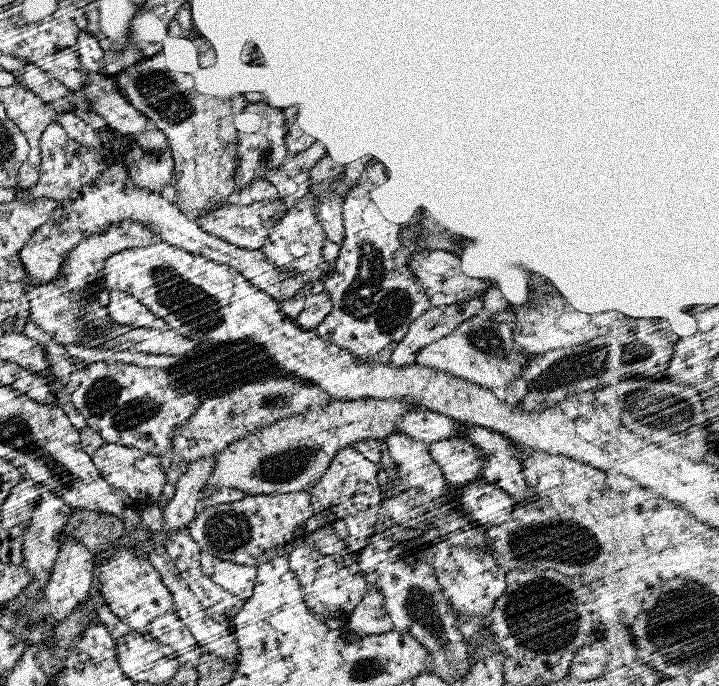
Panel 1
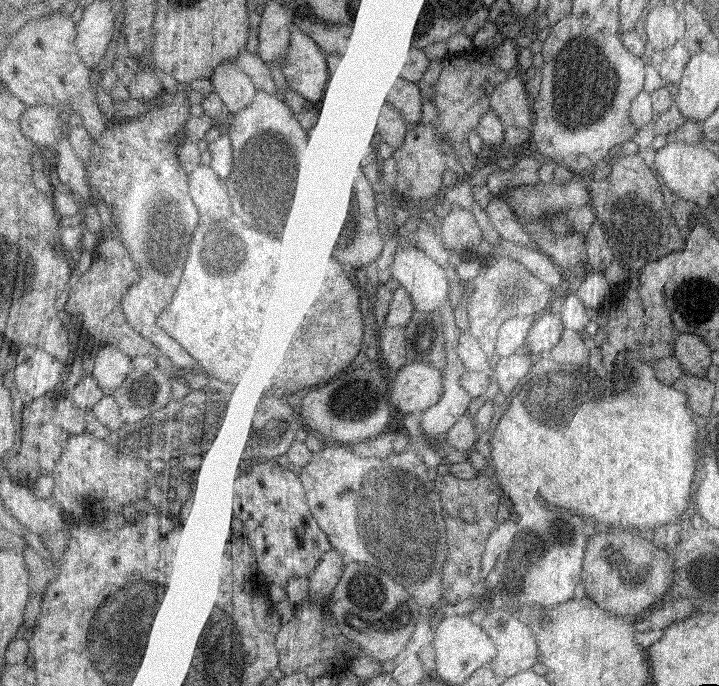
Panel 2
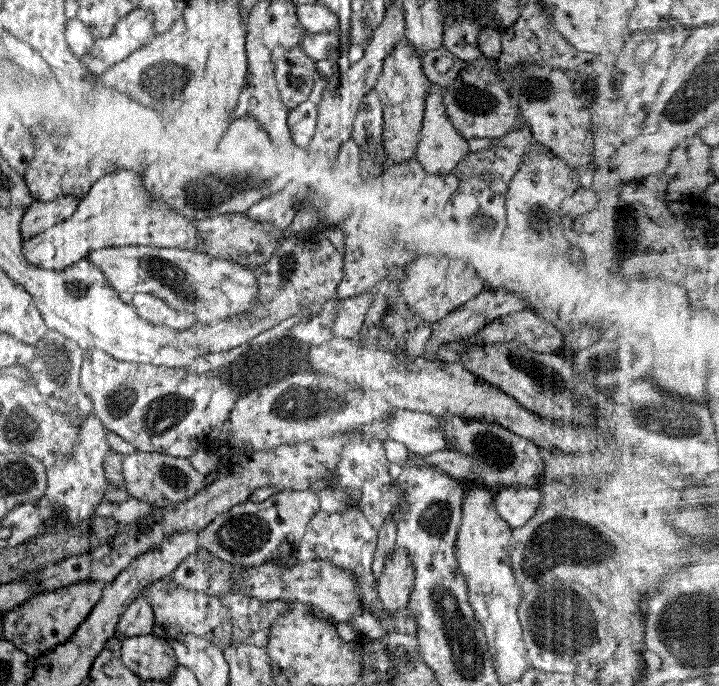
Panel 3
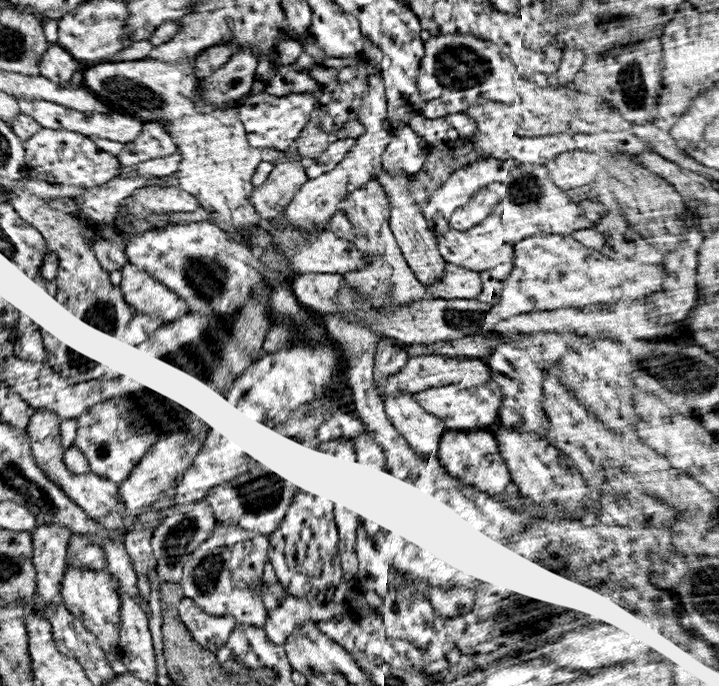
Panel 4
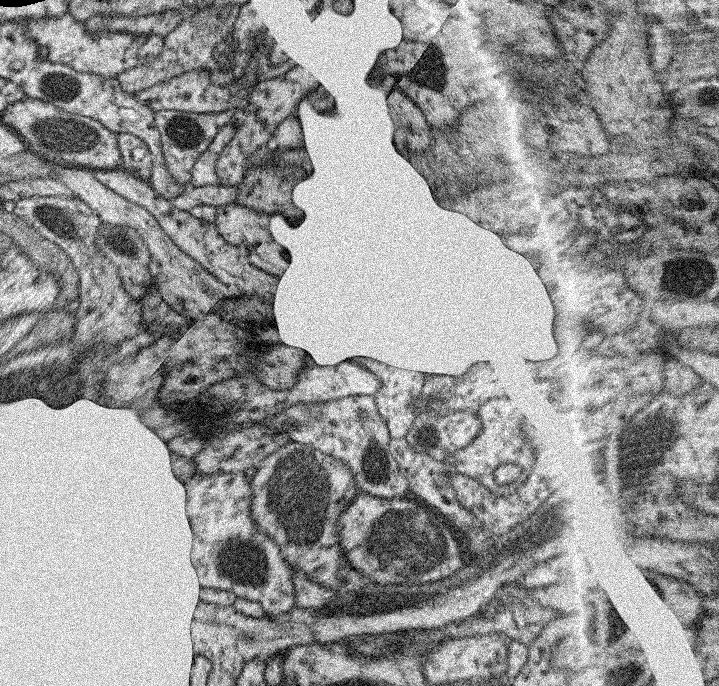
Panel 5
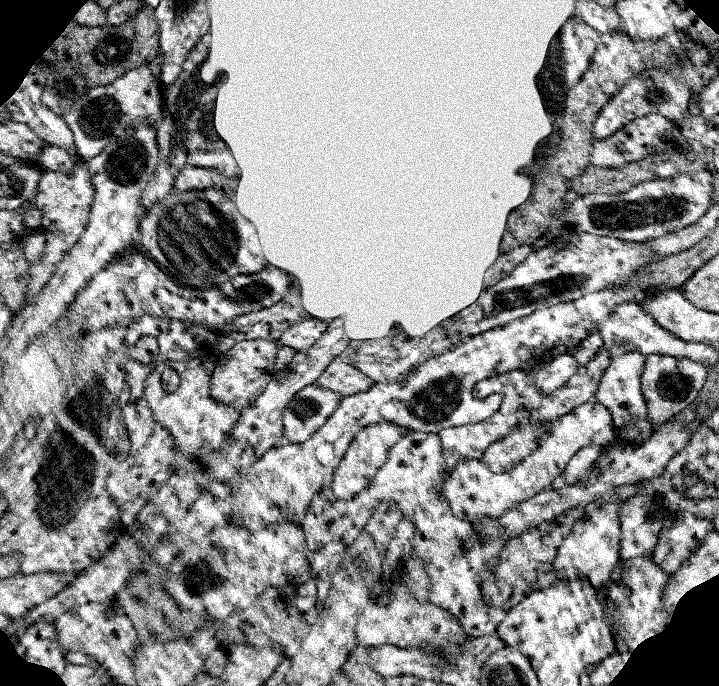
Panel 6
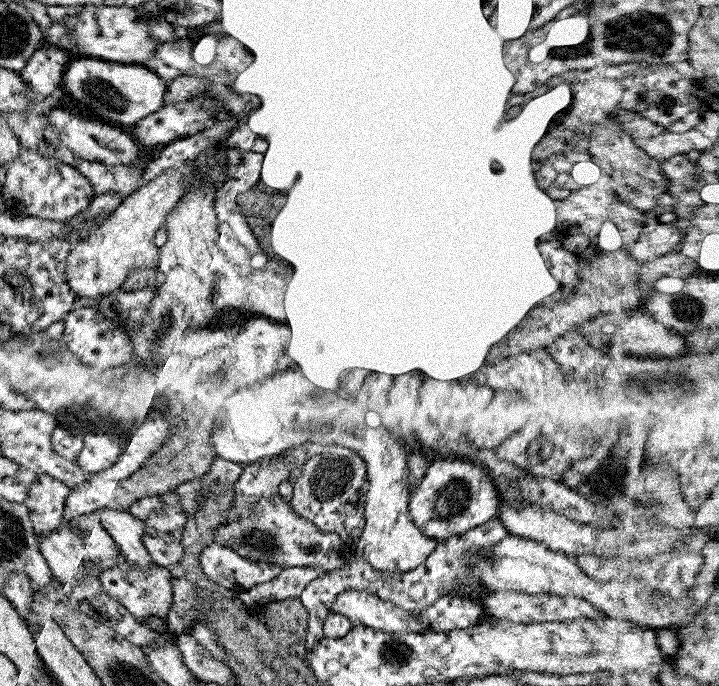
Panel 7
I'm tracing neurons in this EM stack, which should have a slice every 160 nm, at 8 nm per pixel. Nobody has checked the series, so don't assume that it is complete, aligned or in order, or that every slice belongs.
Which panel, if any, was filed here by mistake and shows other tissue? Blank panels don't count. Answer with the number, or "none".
2

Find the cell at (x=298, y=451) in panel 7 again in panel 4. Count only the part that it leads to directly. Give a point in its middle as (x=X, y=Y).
(x=227, y=572)

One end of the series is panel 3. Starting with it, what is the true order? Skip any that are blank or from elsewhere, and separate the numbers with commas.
3, 1, 4, 7, 5, 6

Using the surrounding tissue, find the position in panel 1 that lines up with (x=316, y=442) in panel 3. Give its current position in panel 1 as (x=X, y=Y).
(x=305, y=438)

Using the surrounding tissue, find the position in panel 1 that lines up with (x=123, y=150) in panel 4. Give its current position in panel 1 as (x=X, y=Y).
(x=122, y=160)

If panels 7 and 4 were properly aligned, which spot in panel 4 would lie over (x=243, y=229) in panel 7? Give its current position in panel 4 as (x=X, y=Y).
(x=257, y=219)

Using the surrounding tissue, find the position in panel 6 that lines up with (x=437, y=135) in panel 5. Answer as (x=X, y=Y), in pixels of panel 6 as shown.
(x=449, y=526)

